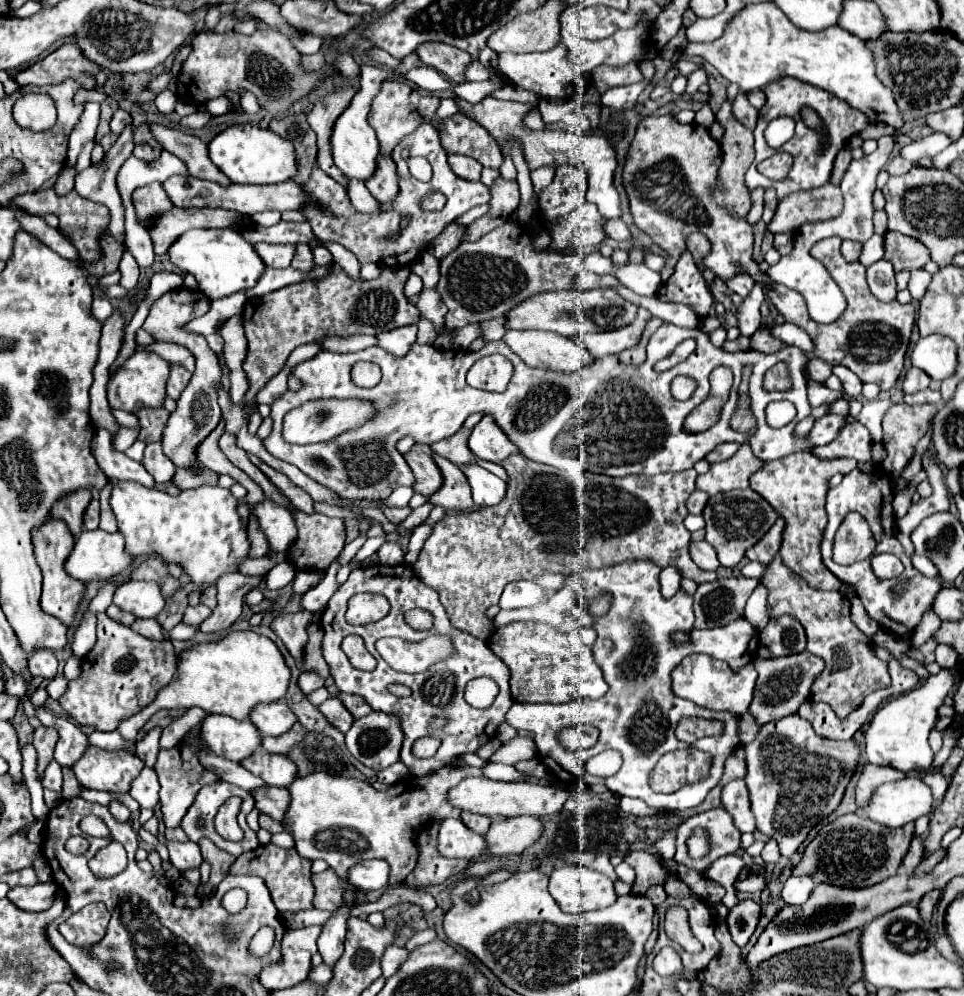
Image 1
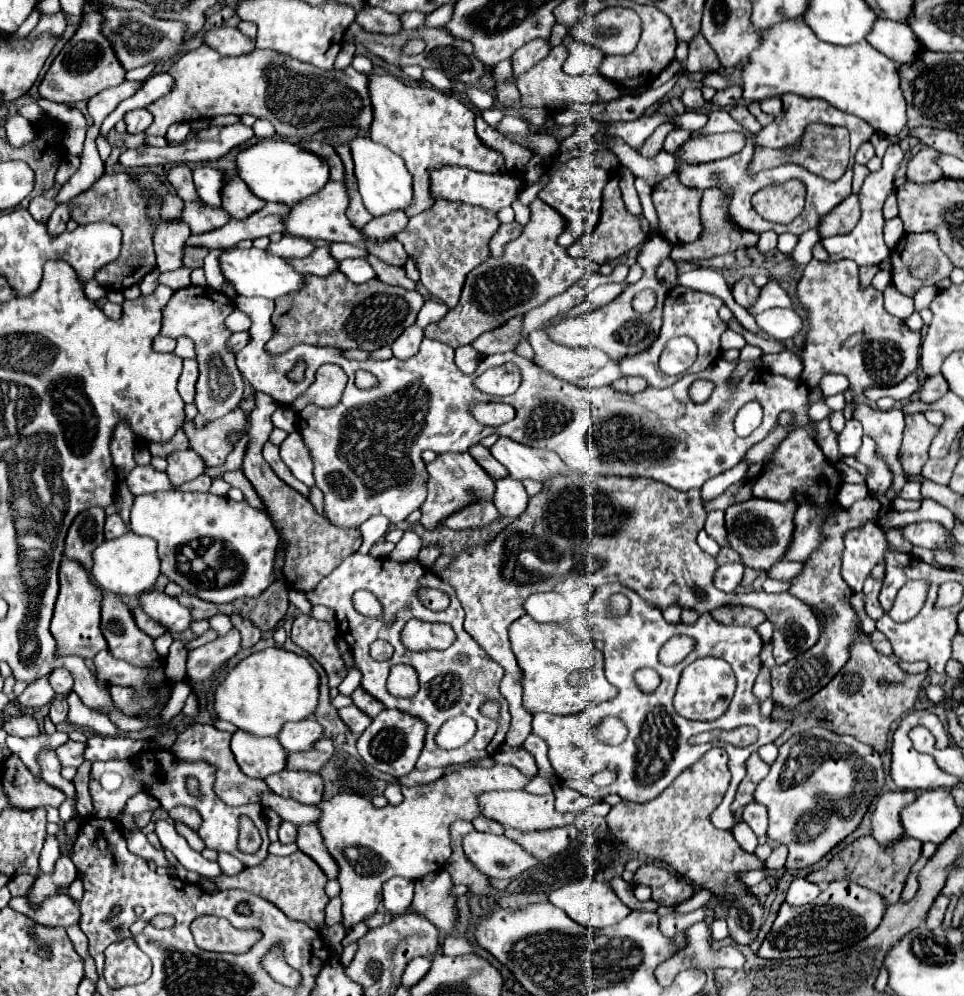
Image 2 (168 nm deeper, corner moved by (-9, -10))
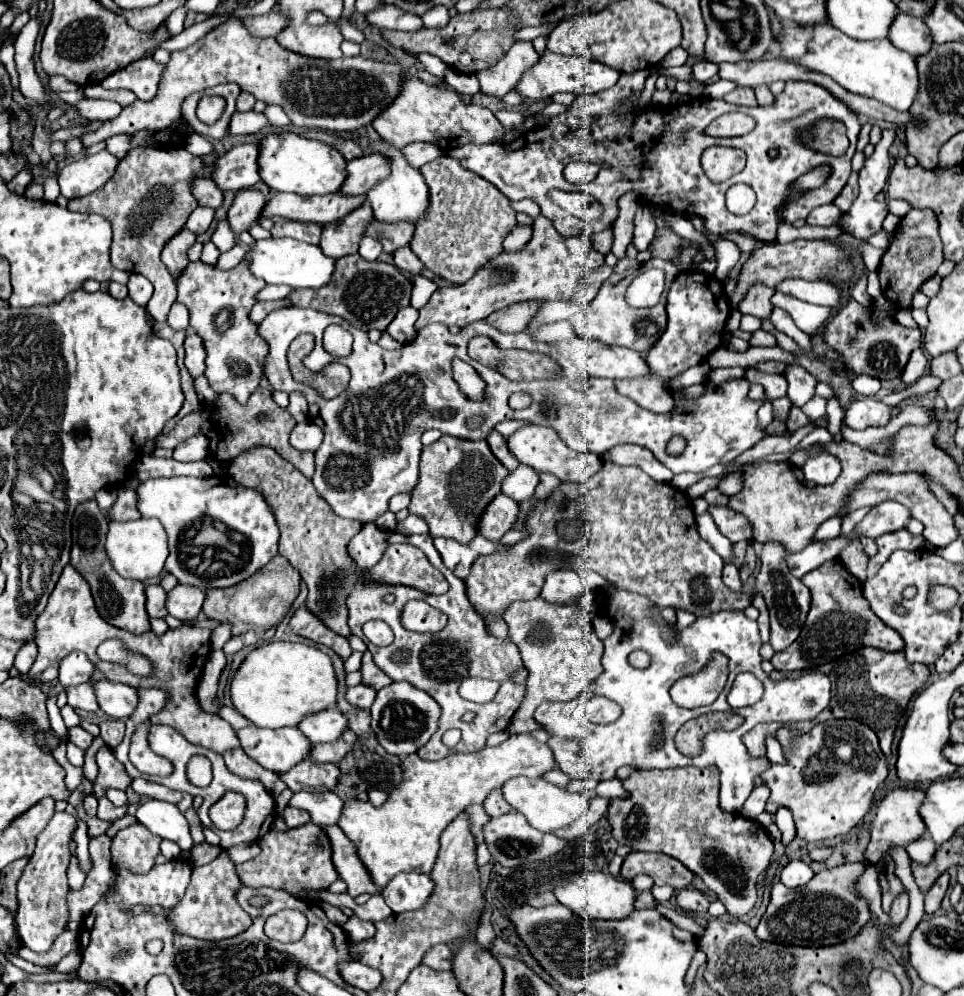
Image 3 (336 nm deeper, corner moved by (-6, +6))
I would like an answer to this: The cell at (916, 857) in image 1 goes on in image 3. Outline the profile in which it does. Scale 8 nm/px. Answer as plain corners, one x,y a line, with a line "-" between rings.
903,890
903,892
893,900
893,904
891,904
891,912
889,912
891,920
893,920
895,924
903,922
905,916
907,916
907,908
909,908
909,892

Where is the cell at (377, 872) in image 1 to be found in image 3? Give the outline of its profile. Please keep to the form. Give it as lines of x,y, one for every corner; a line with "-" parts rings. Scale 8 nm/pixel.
401,872
395,878
389,880
389,884
383,888
385,904
395,912
405,910
417,910
425,904
433,888
433,882
429,874
417,874
417,872

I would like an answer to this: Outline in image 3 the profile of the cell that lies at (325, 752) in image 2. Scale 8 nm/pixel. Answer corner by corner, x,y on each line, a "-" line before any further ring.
345,730
339,736
339,740
333,740
333,742
327,742
327,744
313,744
309,758
317,760
317,762
333,762
333,764
337,764
341,760
341,756
345,756
353,748
355,740
357,740
355,732

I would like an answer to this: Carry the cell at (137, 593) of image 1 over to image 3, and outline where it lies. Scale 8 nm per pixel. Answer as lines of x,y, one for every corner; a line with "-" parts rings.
177,584
169,594
167,594
167,612
181,622
191,622
195,616
201,612
205,596
203,590
197,586
187,586
187,584

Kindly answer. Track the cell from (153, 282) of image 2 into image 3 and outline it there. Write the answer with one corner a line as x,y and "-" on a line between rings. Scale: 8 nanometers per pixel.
131,274
127,286
129,286
129,296
131,296
137,304
145,306
145,304
149,302
149,298
151,298
151,294
153,294
153,284
151,284
145,276
141,276
141,274

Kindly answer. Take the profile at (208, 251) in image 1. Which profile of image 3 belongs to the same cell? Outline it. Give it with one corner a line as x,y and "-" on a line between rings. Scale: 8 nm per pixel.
267,238
255,240
245,248
247,254
243,262
249,264
253,276
265,280
267,284
287,284
291,288
321,288
331,280
335,260
327,258
321,248
313,244
303,244
293,238

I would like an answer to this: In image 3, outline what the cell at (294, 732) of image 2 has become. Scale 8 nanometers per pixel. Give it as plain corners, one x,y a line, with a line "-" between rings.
327,708
317,714
307,714
297,728
313,742
333,742
337,740
343,730
347,730
347,720
337,708

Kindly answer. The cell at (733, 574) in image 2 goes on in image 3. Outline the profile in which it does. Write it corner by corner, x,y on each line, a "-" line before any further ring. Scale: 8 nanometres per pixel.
727,562
723,566
723,582
731,588
731,590
741,590
741,580
739,580
739,570
735,568
735,564

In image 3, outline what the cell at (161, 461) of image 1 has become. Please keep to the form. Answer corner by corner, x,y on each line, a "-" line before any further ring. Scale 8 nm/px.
195,434
189,440
181,442
173,450
173,458
179,462
193,462
193,460
205,460
207,458
207,438
203,434

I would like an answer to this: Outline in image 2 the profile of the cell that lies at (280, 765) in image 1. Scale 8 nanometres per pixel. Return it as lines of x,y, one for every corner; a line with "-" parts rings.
282,770
266,778
272,792
282,798
292,798
302,804
318,804
324,794
324,780
320,774

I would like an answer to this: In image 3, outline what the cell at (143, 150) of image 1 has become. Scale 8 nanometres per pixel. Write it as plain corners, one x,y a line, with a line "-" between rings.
195,176
191,180
191,194
197,198
201,206
219,208
223,202
223,194
217,190
217,186
209,178
203,178
203,176

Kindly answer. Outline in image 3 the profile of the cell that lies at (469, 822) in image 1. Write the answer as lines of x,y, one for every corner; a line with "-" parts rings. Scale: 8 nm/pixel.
493,790
493,792
485,798
483,808
485,808
485,812
487,812
489,816
501,816
501,814
505,814
505,812
511,810
509,804
503,800
501,790

